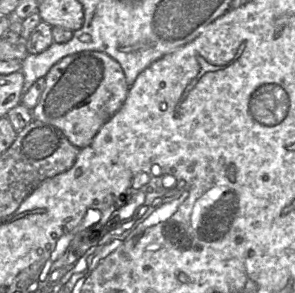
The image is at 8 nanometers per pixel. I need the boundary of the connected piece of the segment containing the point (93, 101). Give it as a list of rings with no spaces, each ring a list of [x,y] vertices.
[[[84,51],[66,56],[53,65],[44,78],[45,88],[37,105],[31,110],[32,117],[62,131],[79,150],[88,146],[104,124],[121,108],[129,90],[120,64],[106,53],[98,51]]]

